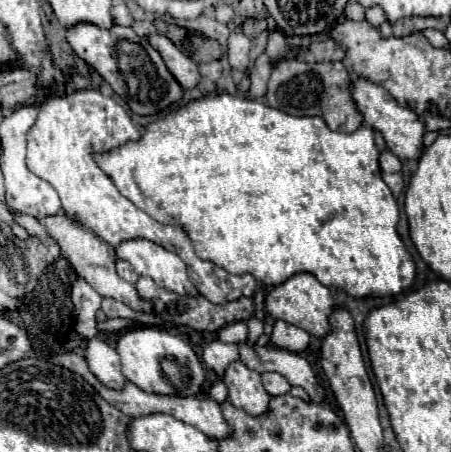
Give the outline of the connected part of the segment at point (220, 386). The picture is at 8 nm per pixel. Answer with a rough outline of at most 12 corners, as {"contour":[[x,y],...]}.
{"contour":[[223,381],[213,383],[207,397],[217,403],[227,399],[227,387]]}

